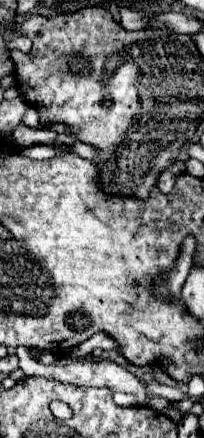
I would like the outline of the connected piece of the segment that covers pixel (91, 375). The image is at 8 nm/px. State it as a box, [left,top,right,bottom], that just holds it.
[16,347,151,406]

